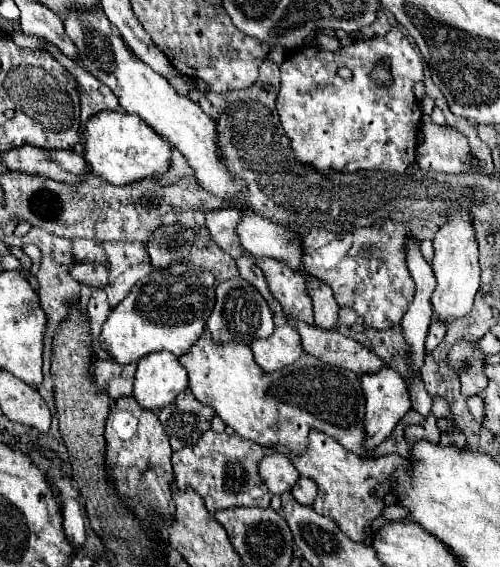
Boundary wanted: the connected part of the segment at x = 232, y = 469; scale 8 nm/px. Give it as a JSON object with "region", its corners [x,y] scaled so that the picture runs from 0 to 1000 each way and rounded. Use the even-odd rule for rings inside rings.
{"region":[[[414,758],[390,787],[374,787],[358,797],[346,797],[350,854],[358,864],[386,861],[410,882],[410,892],[422,907],[470,892],[534,896],[542,885],[542,868],[518,843],[518,815],[526,804],[526,787],[518,787],[514,780],[490,776],[474,765],[458,769],[450,762],[434,765],[426,758]]]}

